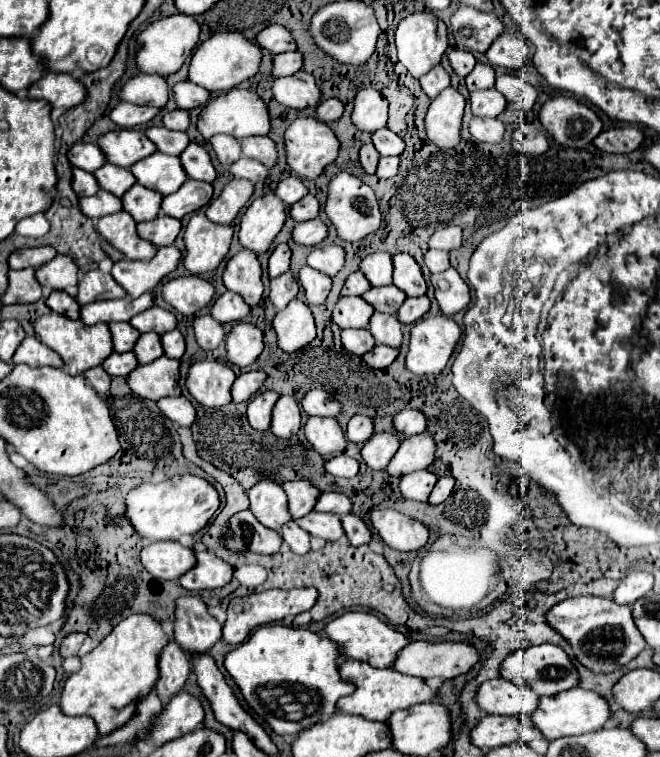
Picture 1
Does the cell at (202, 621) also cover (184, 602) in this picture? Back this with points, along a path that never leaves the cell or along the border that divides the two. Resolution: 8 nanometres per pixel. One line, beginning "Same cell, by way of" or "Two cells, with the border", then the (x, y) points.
Same cell, by way of (196, 622)

